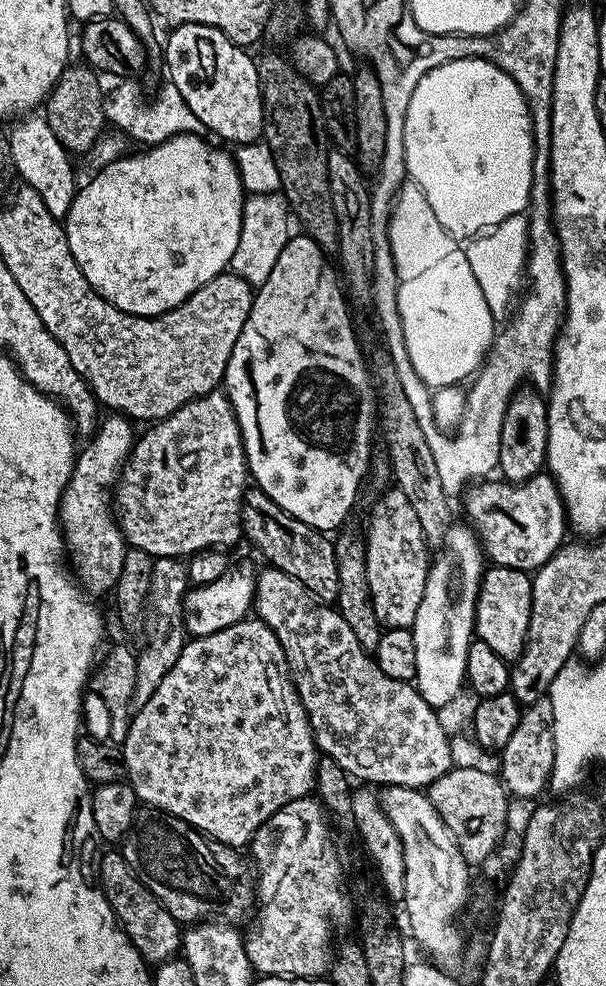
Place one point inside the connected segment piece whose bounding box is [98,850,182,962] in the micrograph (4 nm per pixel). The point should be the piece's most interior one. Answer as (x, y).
(155, 935)

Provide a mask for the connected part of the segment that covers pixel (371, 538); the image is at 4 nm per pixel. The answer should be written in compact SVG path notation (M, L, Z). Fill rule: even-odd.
M391 490L372 508L368 516L368 536L364 540L366 554L366 582L378 622L385 628L411 628L418 614L418 602L422 602L422 590L426 590L426 578L430 563L430 549L424 541L422 522L418 522L406 494Z

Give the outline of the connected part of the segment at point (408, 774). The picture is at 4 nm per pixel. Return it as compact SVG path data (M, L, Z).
M266 566L257 573L256 590L253 602L253 611L257 619L263 621L275 637L278 638L279 645L283 648L284 657L287 659L289 676L292 684L296 688L296 694L303 704L303 708L307 712L308 721L311 724L312 735L316 740L317 749L329 760L332 760L343 768L344 772L353 779L360 779L360 782L368 784L380 784L379 786L387 786L390 784L404 785L407 788L427 788L449 771L454 766L452 760L452 750L448 736L438 718L439 713L422 698L419 691L411 681L392 679L388 675L382 674L382 670L377 666L375 659L365 651L358 642L358 638L354 635L354 630L350 629L346 620L342 618L340 612L335 607L327 605L314 596L309 594L304 586L290 575L278 570L277 568Z

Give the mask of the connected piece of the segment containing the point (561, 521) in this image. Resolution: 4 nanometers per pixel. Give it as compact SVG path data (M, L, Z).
M540 471L524 484L510 484L500 478L476 482L463 493L467 523L489 561L498 568L513 568L532 574L565 543L566 513L556 480Z

